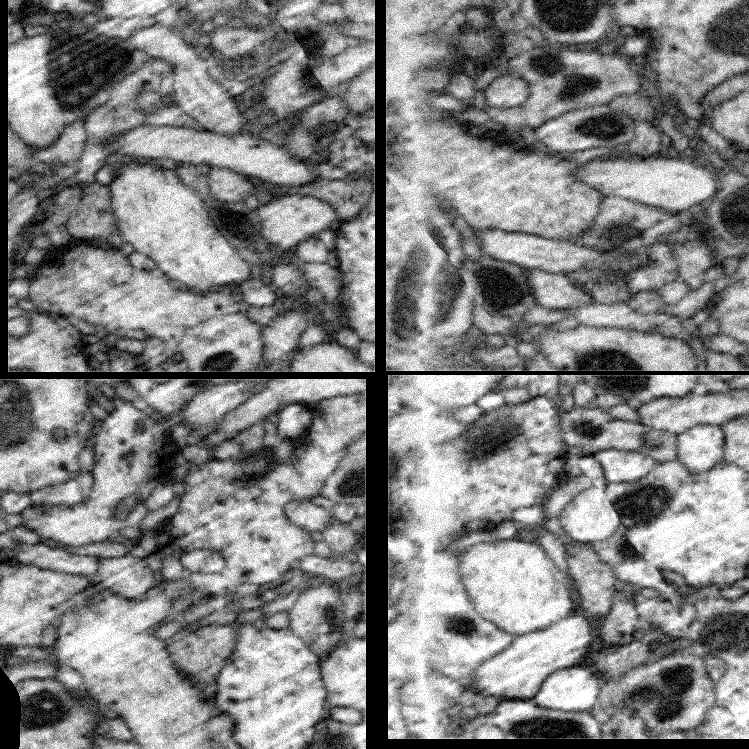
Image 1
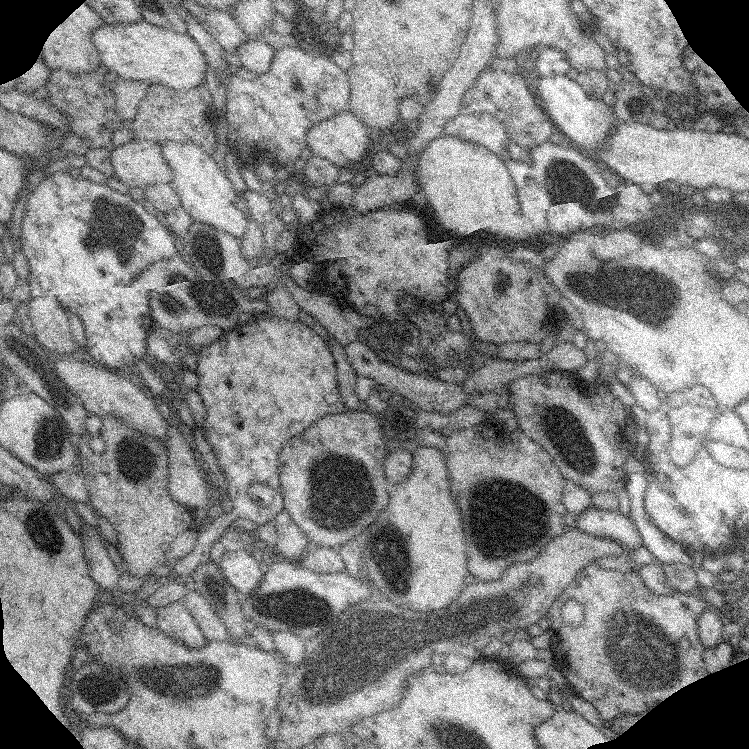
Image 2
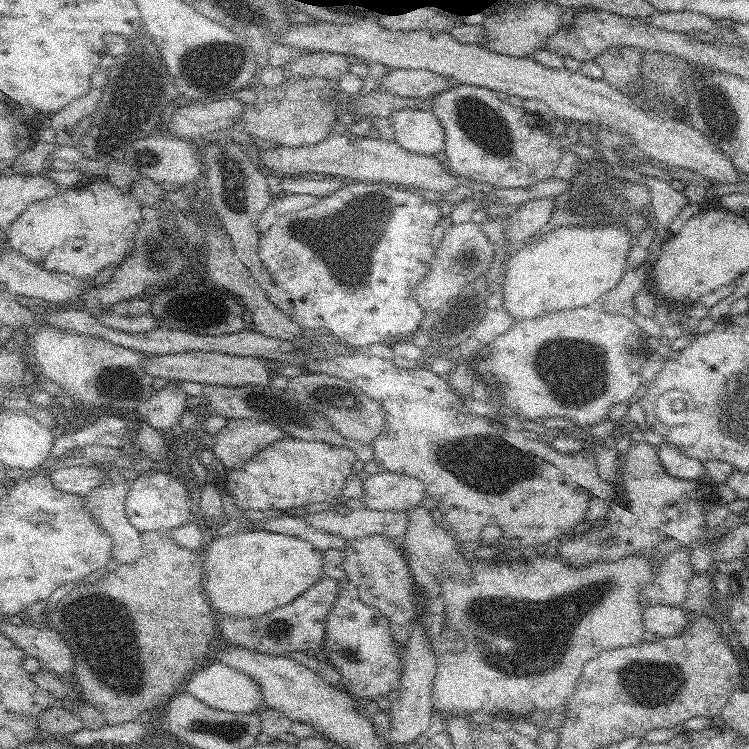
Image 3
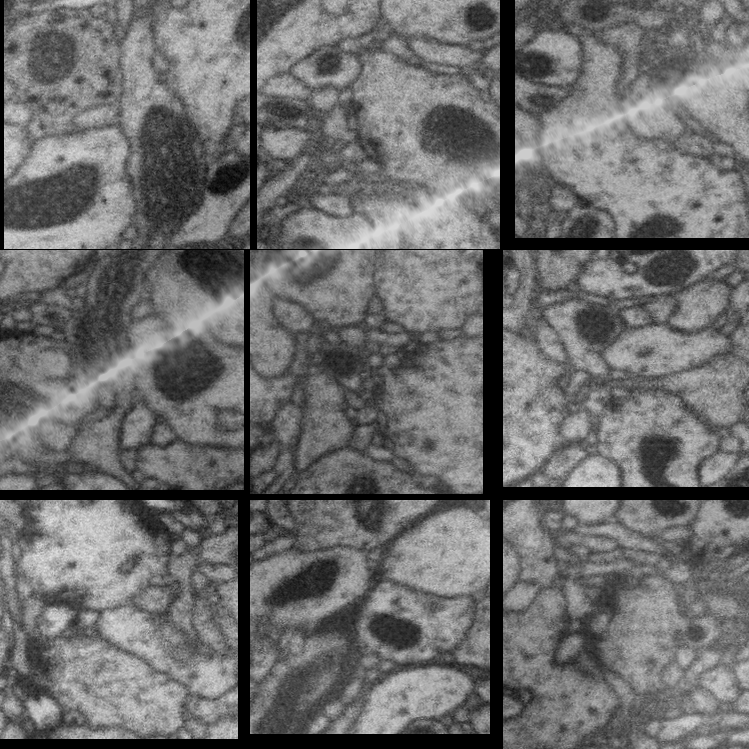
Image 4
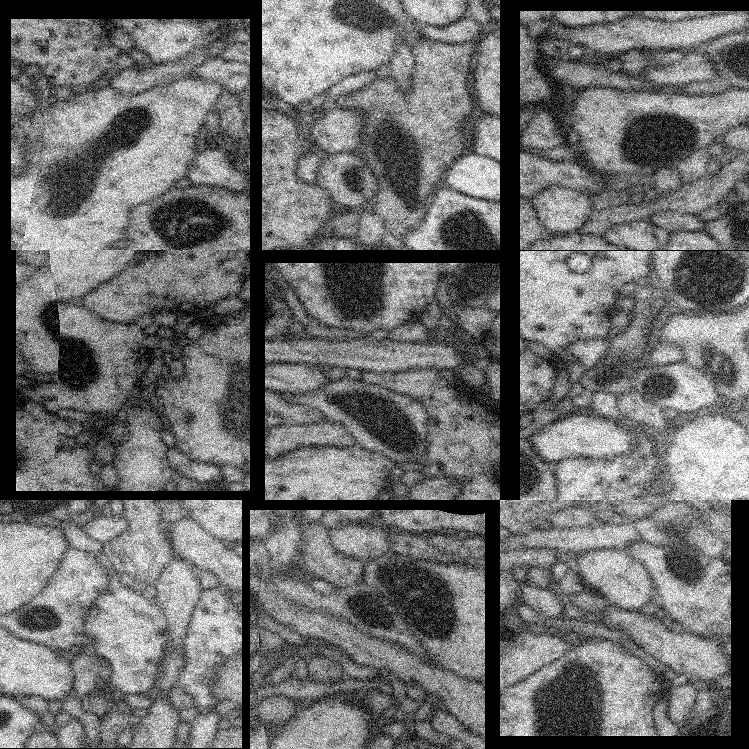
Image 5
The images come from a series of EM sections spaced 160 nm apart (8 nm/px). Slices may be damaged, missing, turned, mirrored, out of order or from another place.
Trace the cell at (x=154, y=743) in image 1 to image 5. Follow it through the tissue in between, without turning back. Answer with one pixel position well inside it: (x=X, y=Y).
(x=97, y=157)

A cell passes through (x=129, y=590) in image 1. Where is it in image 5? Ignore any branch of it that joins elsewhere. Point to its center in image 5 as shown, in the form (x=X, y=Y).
(x=135, y=80)

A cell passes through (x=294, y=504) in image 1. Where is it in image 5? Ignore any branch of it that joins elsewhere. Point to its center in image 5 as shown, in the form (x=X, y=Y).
(x=442, y=492)

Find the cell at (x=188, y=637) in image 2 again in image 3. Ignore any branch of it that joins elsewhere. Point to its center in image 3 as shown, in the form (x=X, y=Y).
(x=518, y=33)

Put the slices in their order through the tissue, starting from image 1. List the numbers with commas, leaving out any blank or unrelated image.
1, 5, 3, 2, 4

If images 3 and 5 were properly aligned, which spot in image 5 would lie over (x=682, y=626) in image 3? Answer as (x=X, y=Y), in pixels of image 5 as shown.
(x=207, y=171)

